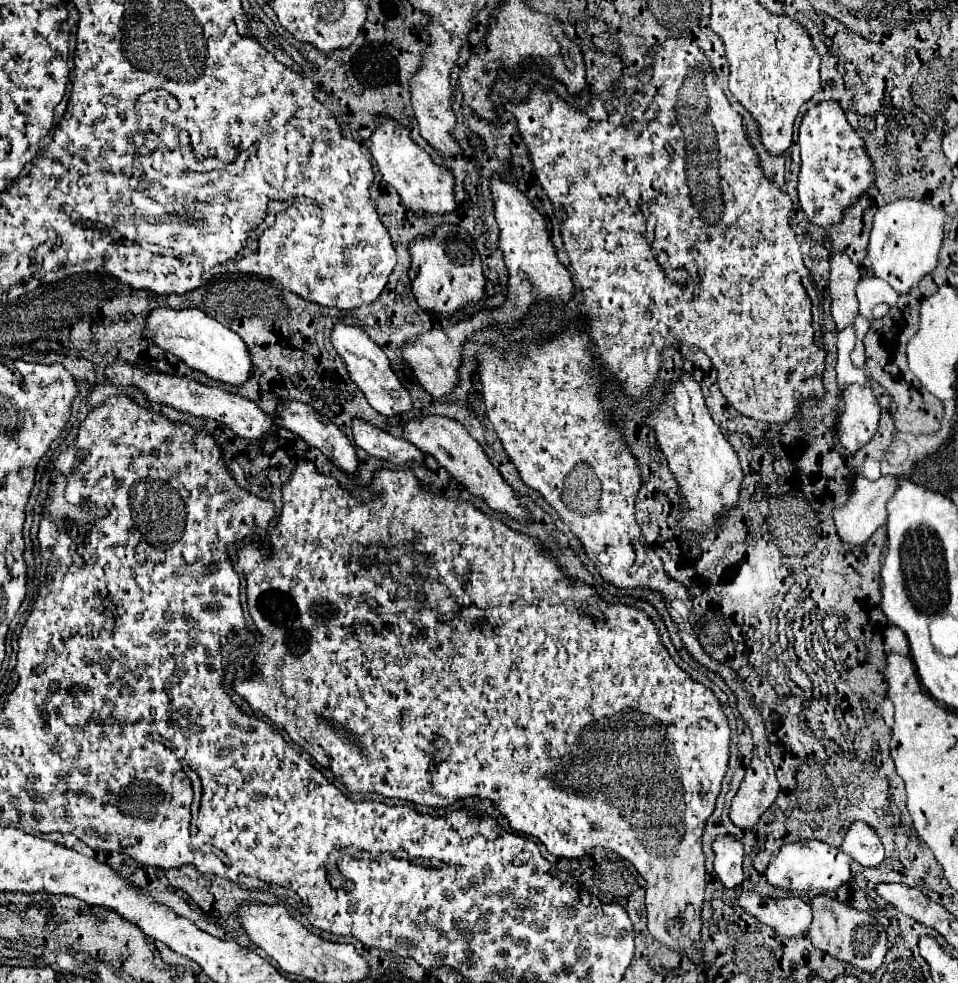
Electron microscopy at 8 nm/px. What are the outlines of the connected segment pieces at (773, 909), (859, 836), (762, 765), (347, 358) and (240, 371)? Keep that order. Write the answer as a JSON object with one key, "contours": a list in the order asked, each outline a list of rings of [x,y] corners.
{"contours":[[[[740,891],[738,903],[758,921],[774,927],[782,937],[794,937],[806,931],[812,921],[810,905],[800,897],[774,899],[756,891]]],[[[854,821],[850,825],[842,849],[864,867],[876,867],[884,859],[884,845],[880,843],[876,829],[864,821]]],[[[754,755],[750,769],[746,771],[738,793],[732,799],[730,819],[740,829],[752,829],[760,815],[774,803],[778,795],[778,781],[774,765],[768,755]]],[[[338,323],[332,329],[332,345],[338,351],[338,355],[344,359],[346,369],[350,373],[350,379],[356,383],[356,387],[366,395],[366,401],[382,415],[398,415],[402,411],[408,411],[410,405],[410,395],[398,381],[396,373],[390,369],[386,353],[364,333],[364,329],[356,325],[346,325]]],[[[158,307],[146,319],[144,337],[152,341],[156,347],[160,347],[164,353],[172,353],[174,357],[184,361],[188,367],[224,383],[242,385],[252,373],[252,361],[248,357],[244,341],[234,331],[208,317],[200,309],[176,311],[170,307]]]]}

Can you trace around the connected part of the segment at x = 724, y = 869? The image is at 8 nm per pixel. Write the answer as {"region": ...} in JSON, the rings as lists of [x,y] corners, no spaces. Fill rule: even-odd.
{"region":[[[720,835],[714,839],[714,871],[720,881],[732,889],[744,881],[742,873],[742,859],[744,859],[744,845],[734,835]]]}

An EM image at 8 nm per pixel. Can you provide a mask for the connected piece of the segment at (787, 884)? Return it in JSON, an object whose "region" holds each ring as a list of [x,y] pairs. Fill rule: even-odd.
{"region":[[[802,839],[796,843],[782,845],[780,851],[772,857],[766,869],[766,879],[782,889],[792,891],[834,891],[850,879],[850,857],[840,849],[826,841],[818,839]]]}

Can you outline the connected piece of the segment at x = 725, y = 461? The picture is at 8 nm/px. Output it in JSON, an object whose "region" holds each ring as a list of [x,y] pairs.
{"region":[[[684,373],[680,383],[670,385],[668,395],[670,397],[666,397],[660,407],[650,411],[648,425],[654,427],[660,449],[668,459],[668,467],[678,479],[682,495],[688,503],[688,513],[684,513],[682,523],[702,531],[712,525],[720,513],[736,505],[742,469],[732,445],[726,441],[704,405],[700,385]]]}

